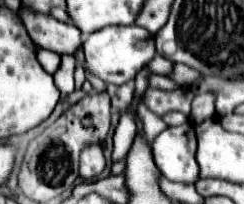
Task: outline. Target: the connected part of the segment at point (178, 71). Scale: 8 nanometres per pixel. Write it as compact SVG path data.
M175 65L175 69L173 69L173 75L171 75L171 79L173 81L177 81L181 87L189 87L195 79L199 79L201 75L197 73L197 71L193 71L191 67L185 67L185 65Z

